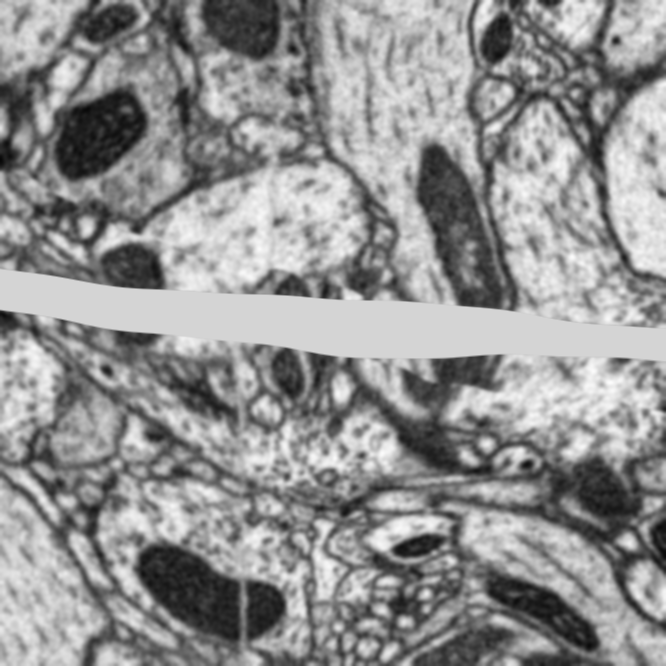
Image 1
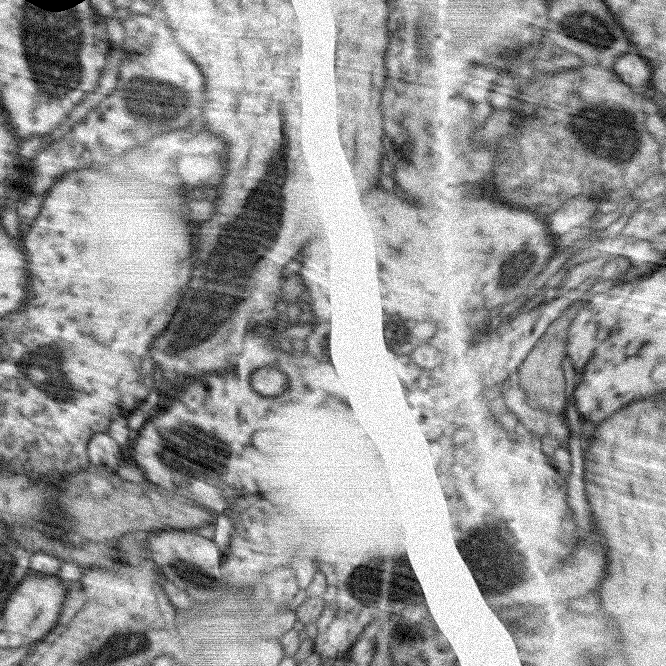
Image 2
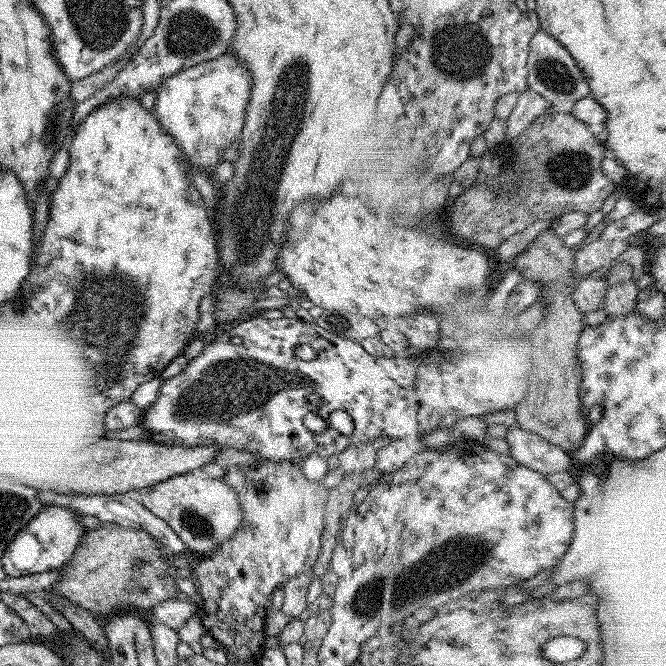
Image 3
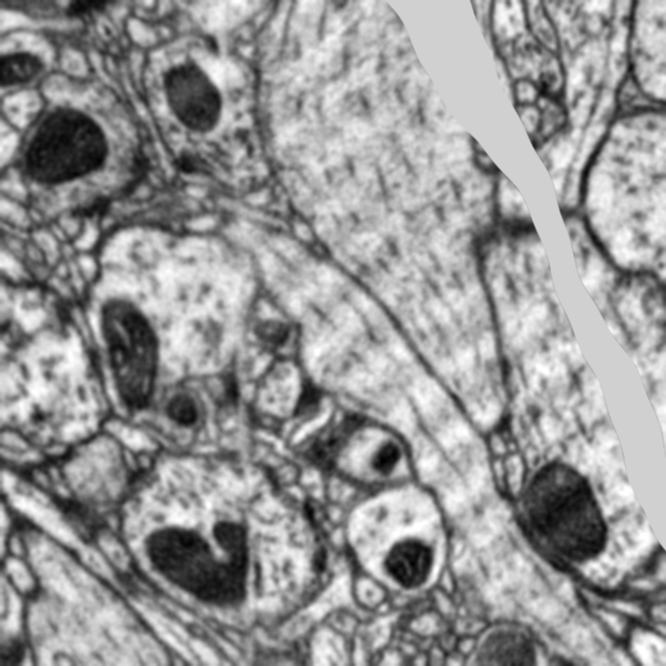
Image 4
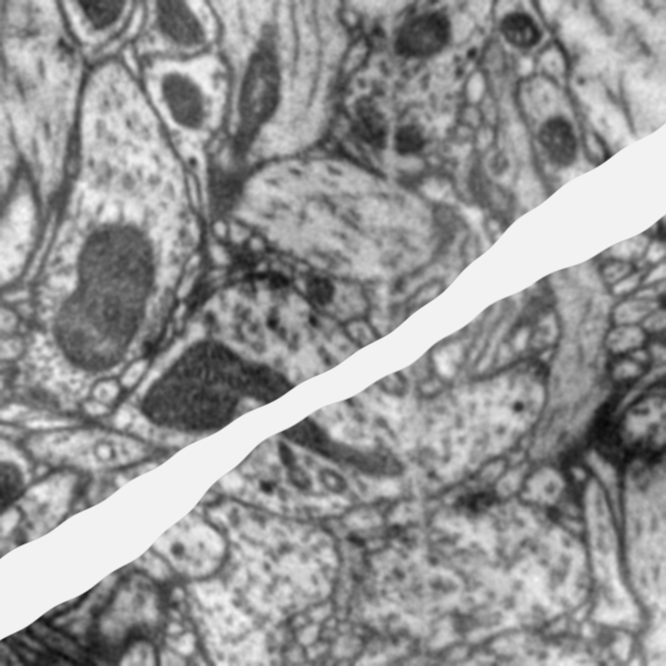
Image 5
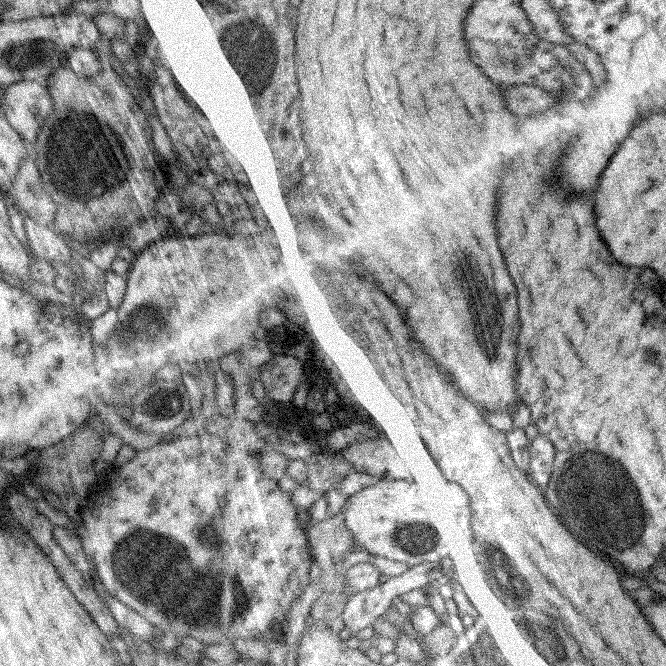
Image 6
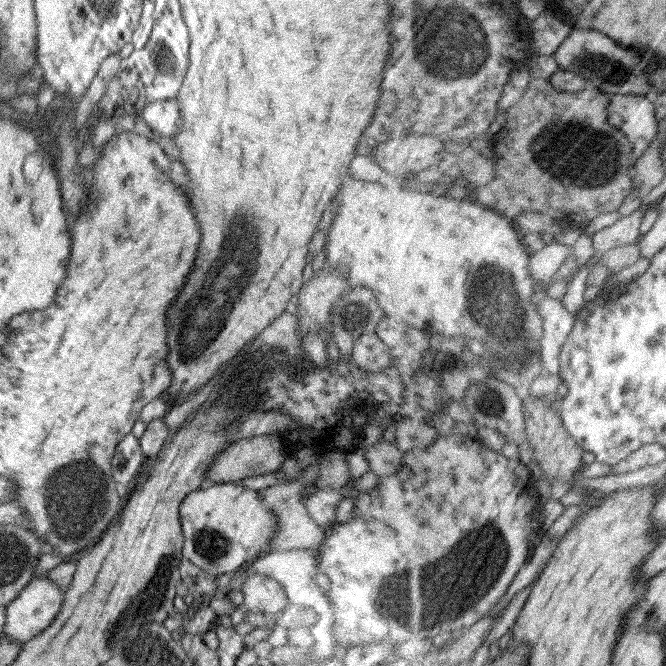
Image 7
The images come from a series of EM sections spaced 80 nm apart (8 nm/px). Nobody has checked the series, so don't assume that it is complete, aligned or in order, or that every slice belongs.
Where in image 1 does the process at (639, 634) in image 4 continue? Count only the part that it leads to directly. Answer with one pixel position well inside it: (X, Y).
(649, 585)

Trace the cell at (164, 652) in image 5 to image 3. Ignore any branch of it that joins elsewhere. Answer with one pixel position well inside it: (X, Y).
(164, 636)

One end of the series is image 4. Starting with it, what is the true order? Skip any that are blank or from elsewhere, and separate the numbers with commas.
4, 6, 7, 1, 2, 3, 5

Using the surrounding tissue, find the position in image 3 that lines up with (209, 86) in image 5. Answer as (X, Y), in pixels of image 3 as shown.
(233, 85)

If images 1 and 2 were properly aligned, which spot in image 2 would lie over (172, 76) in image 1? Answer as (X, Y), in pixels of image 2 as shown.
(529, 85)

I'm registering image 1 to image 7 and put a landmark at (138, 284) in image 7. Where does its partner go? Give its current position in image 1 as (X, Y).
(549, 260)

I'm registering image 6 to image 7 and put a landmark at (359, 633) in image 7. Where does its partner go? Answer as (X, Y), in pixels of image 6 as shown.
(280, 635)

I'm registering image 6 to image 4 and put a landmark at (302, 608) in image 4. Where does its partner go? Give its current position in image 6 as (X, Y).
(285, 604)

